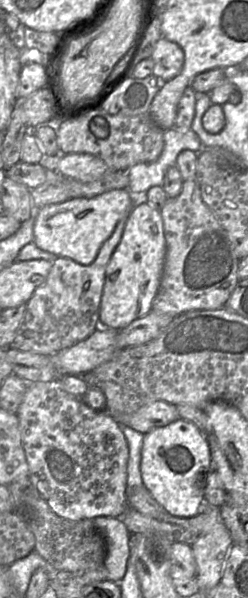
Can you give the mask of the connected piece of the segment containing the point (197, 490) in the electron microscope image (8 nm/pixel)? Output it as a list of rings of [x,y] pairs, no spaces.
[[[182,418],[144,434],[141,452],[143,485],[173,516],[196,516],[205,505],[204,474],[211,470],[211,453],[206,434]]]

